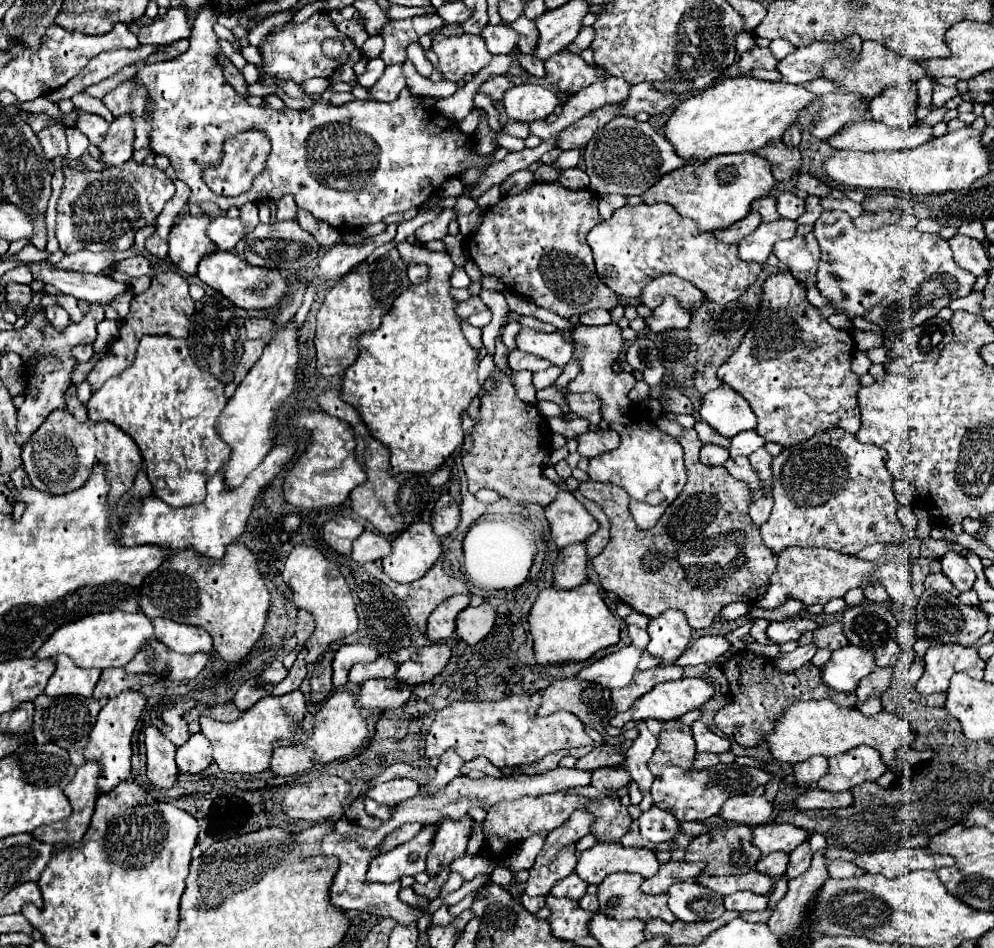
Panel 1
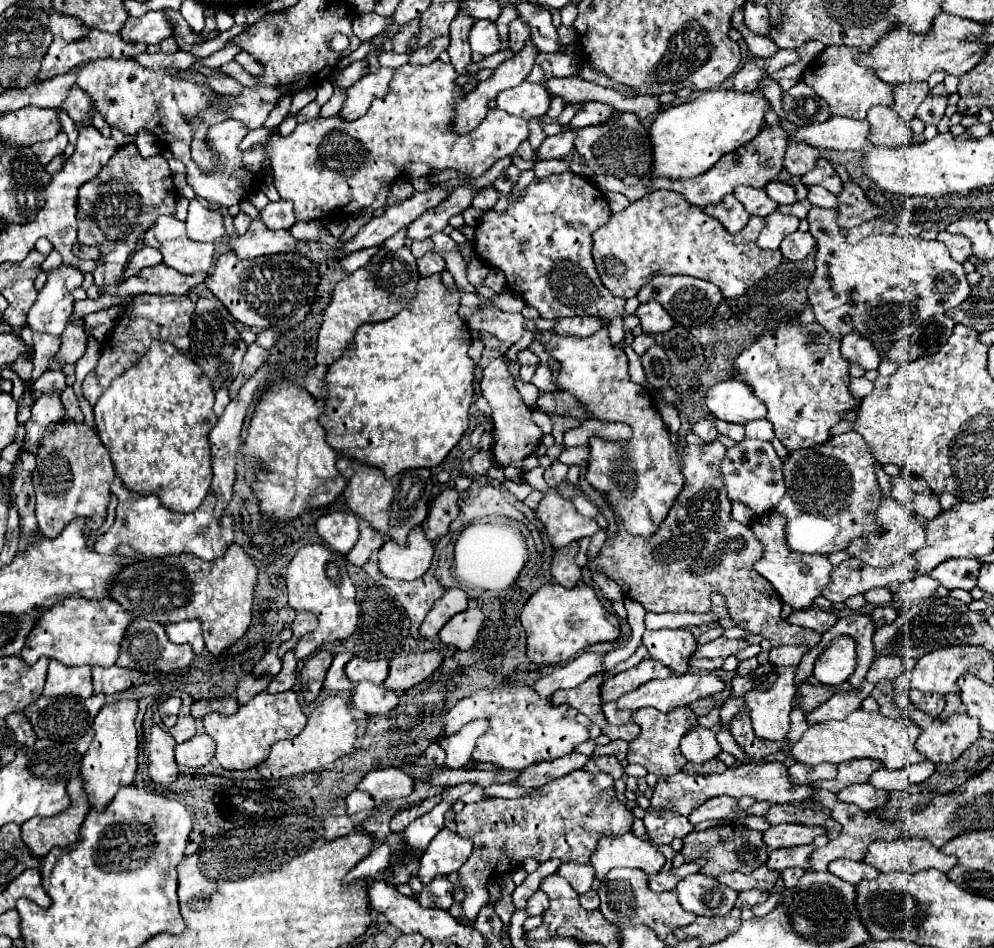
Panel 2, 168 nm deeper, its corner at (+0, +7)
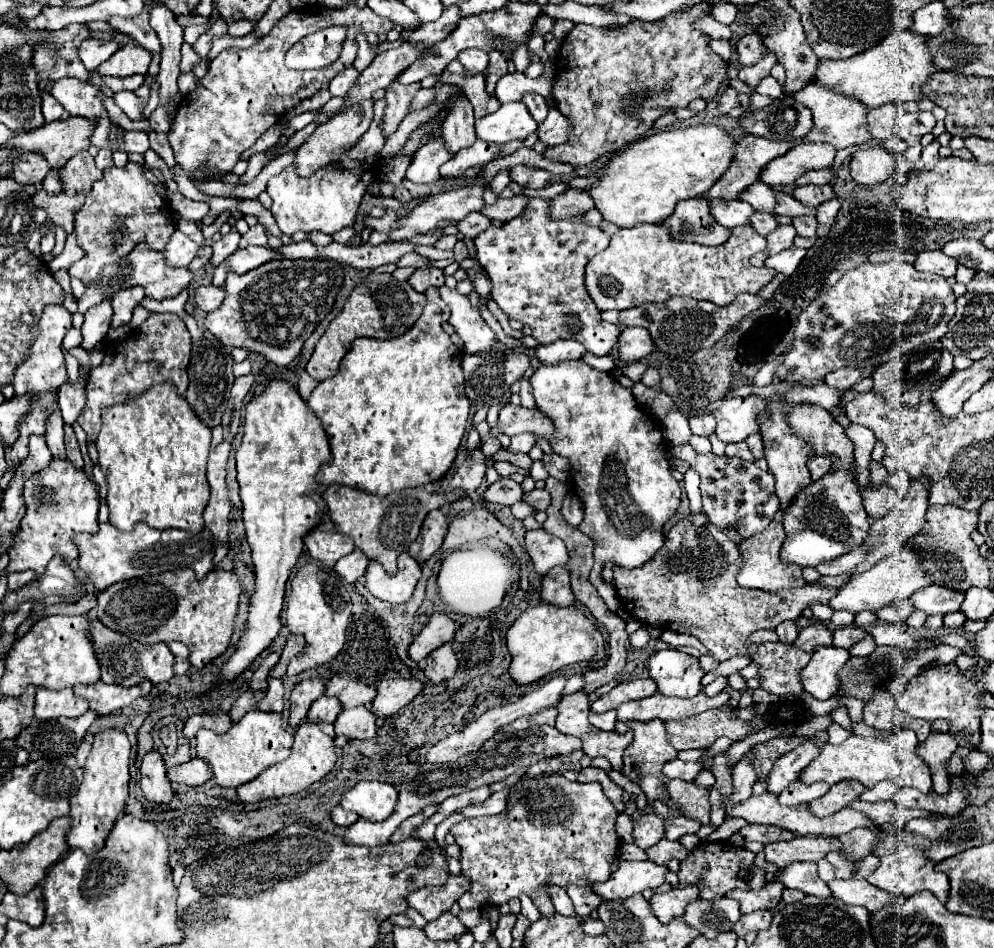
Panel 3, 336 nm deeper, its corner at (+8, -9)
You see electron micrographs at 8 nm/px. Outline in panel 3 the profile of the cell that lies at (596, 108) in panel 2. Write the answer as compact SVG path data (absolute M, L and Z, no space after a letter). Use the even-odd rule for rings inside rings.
M550 108L548 118L544 120L544 124L538 126L538 138L546 144L546 146L558 146L564 144L568 140L572 132L572 124L566 120L566 116L562 116L556 108Z

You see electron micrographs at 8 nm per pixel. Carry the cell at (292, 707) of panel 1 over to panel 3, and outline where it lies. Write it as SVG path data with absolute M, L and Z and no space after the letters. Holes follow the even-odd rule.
M250 710L238 724L234 724L226 734L214 734L212 730L200 730L196 734L198 758L210 762L214 780L224 788L238 788L248 780L256 778L266 768L282 762L290 754L292 734L284 730L282 716Z

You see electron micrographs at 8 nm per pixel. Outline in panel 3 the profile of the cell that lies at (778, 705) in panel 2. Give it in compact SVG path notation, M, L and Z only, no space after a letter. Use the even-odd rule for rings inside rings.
M746 752L744 758L738 762L738 766L732 772L734 778L734 792L730 794L732 800L746 800L752 794L752 786L758 780L756 774L756 764L754 764L756 752Z

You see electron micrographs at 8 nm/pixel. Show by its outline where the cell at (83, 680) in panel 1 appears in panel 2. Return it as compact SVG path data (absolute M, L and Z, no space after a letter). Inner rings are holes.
M50 660L44 696L92 696L90 666L64 666L58 660Z

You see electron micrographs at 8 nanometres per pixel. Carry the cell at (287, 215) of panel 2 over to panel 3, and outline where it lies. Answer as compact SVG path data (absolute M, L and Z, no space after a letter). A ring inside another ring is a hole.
M262 224L252 226L252 228L242 236L240 246L246 248L246 246L250 246L250 244L254 244L254 246L266 246L266 244L268 244L268 232L266 232L266 228L264 228Z

